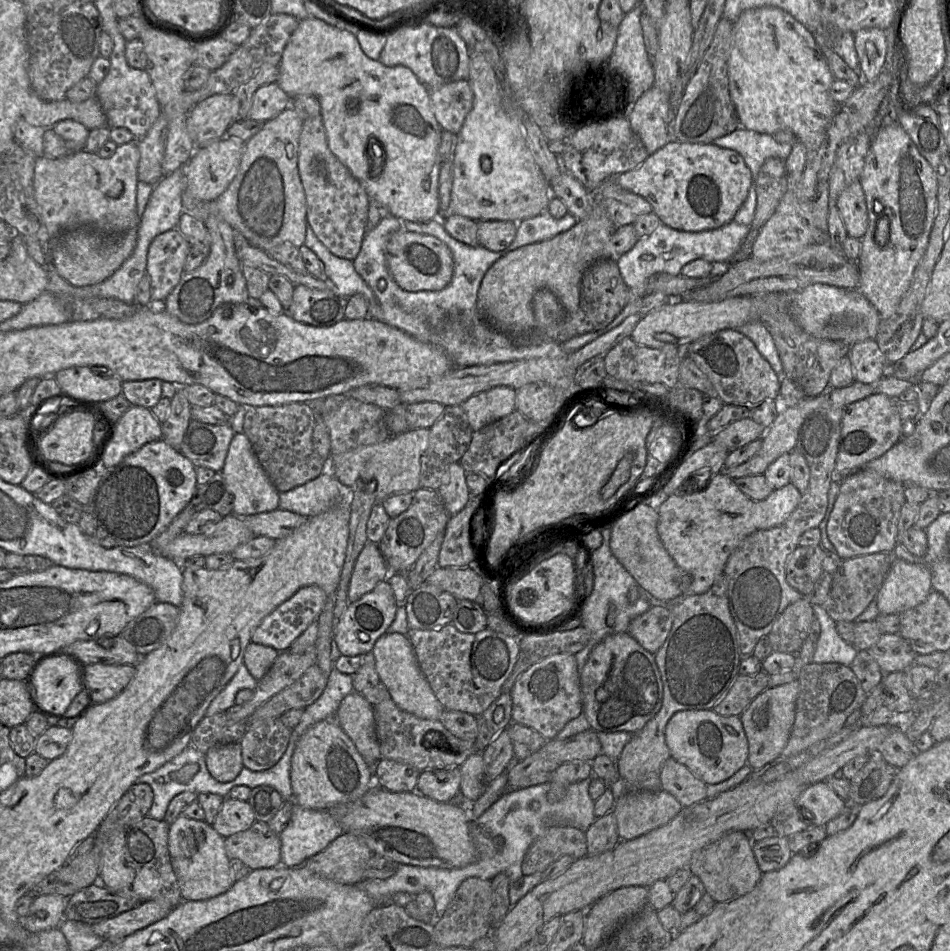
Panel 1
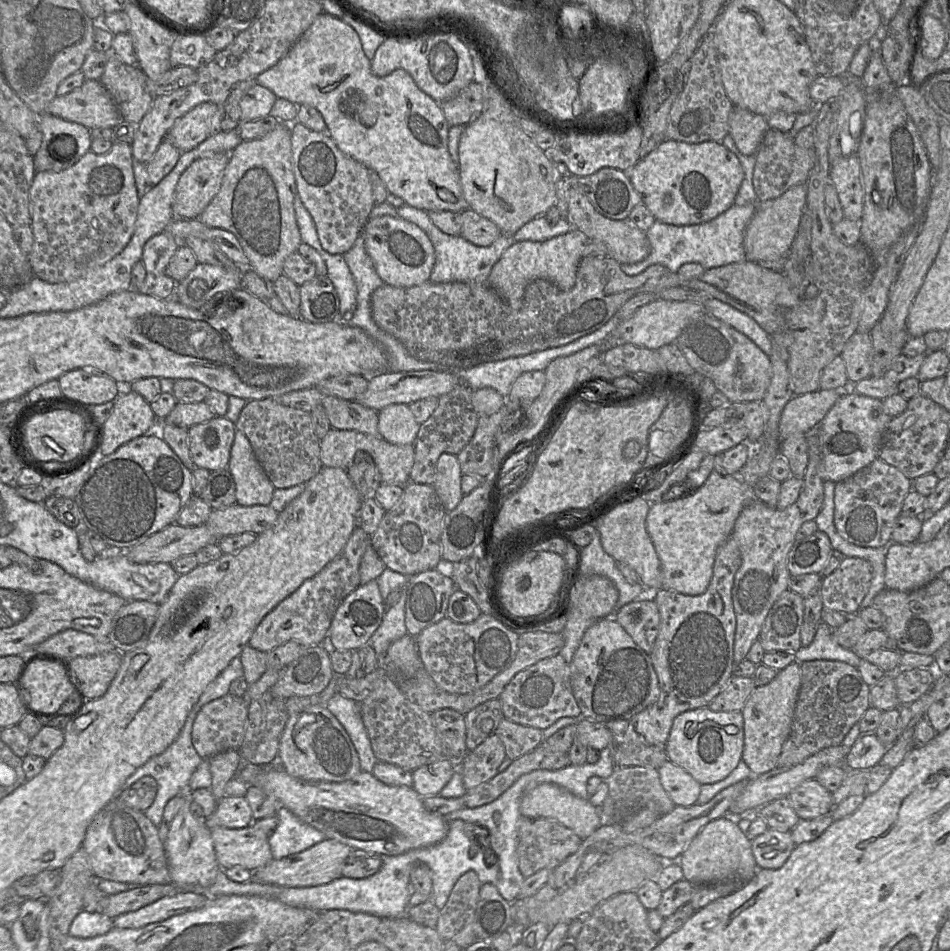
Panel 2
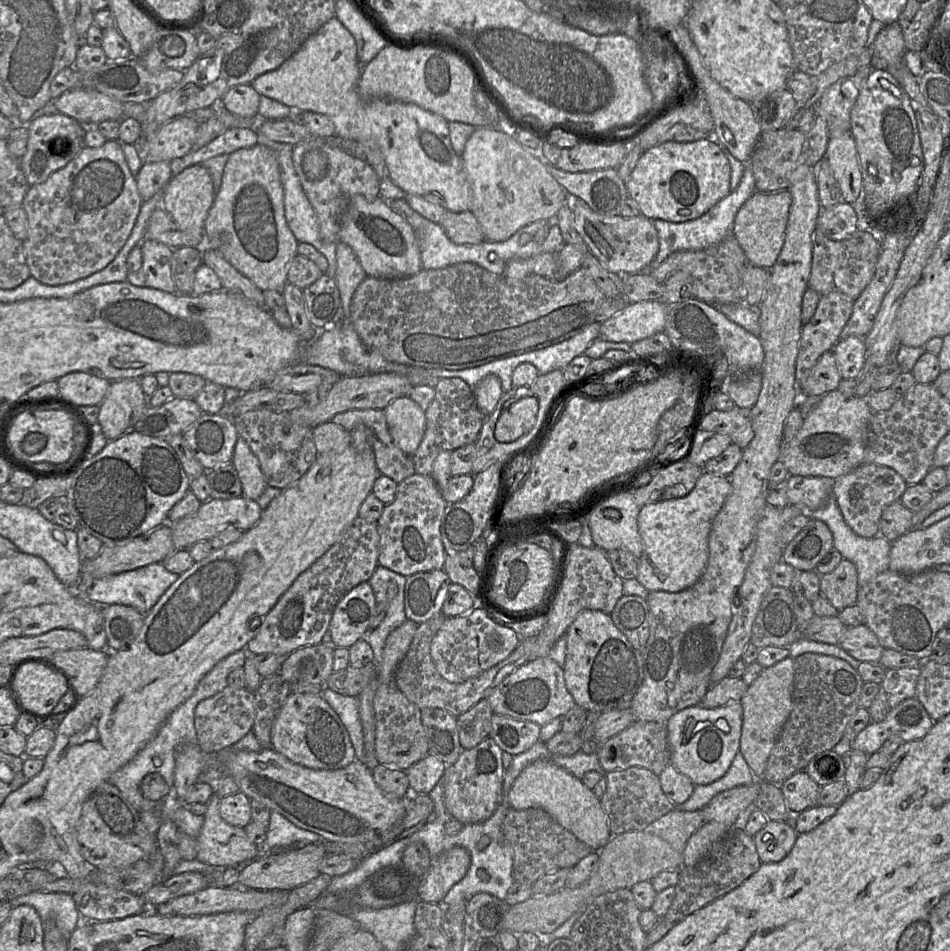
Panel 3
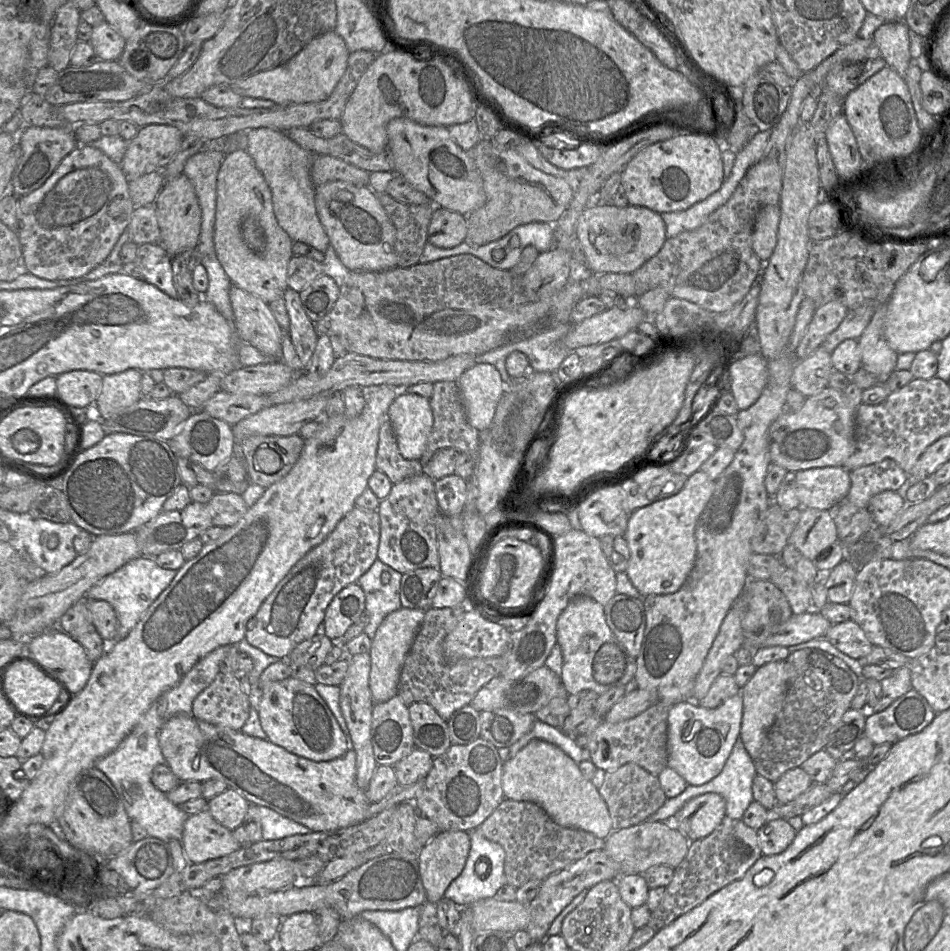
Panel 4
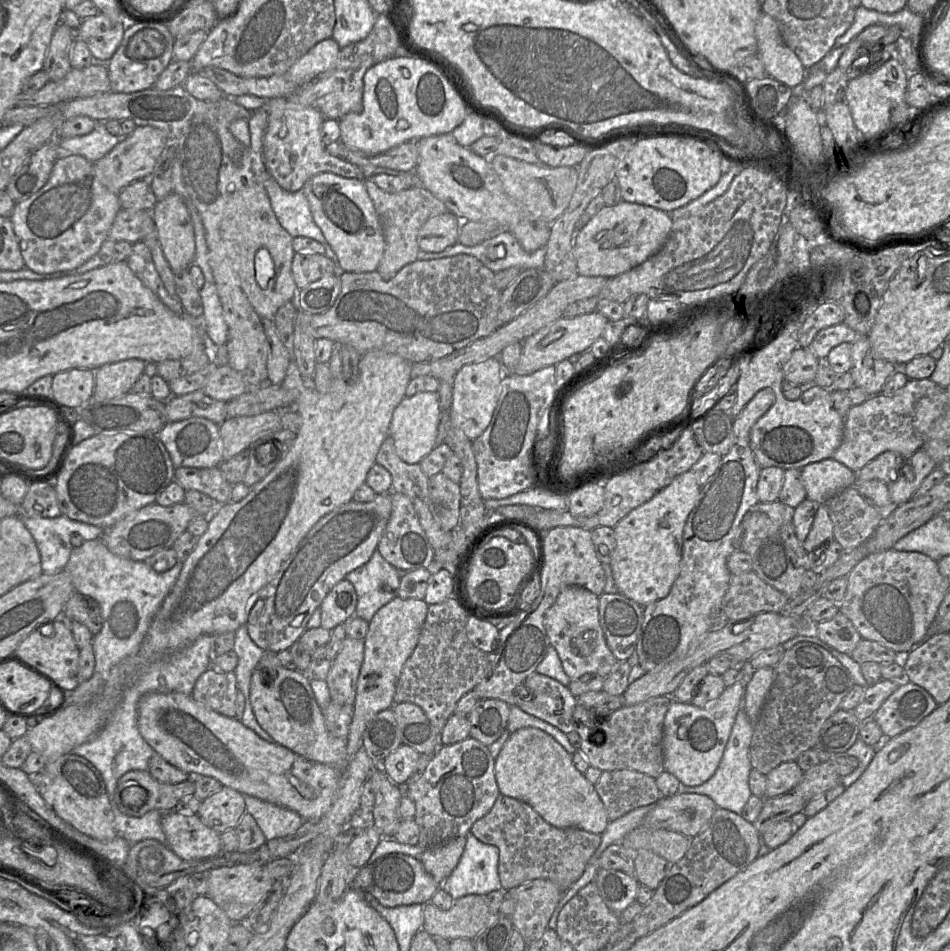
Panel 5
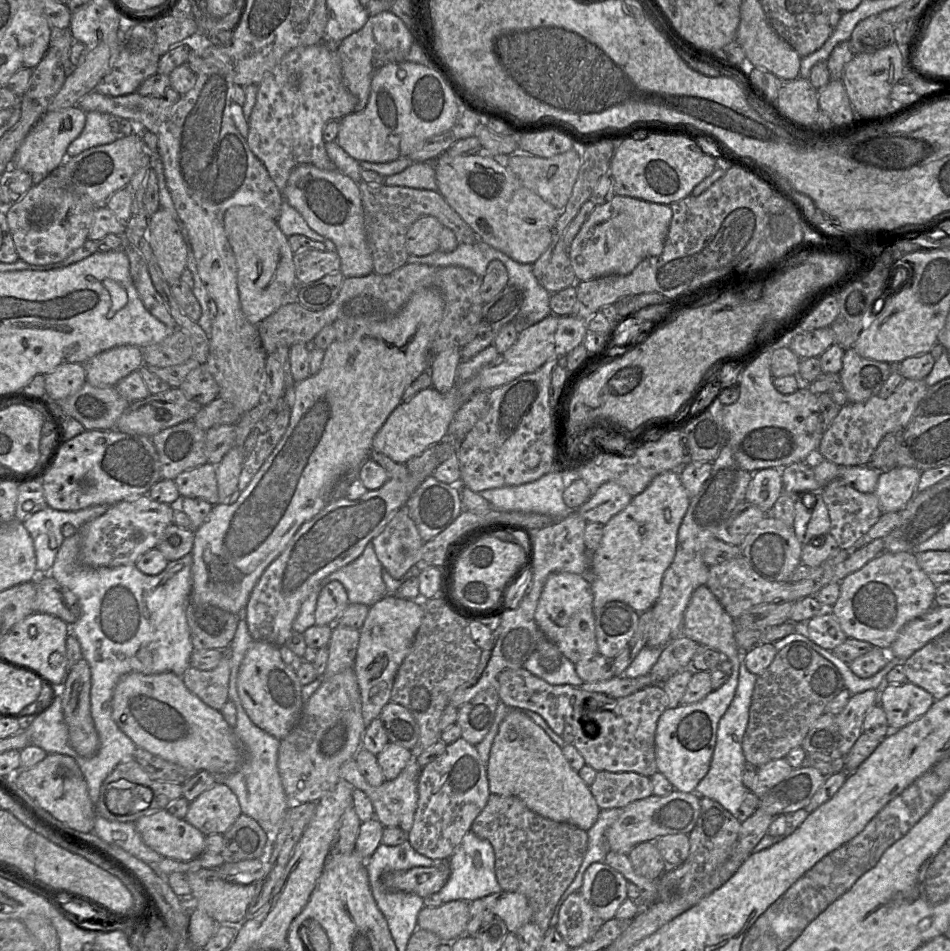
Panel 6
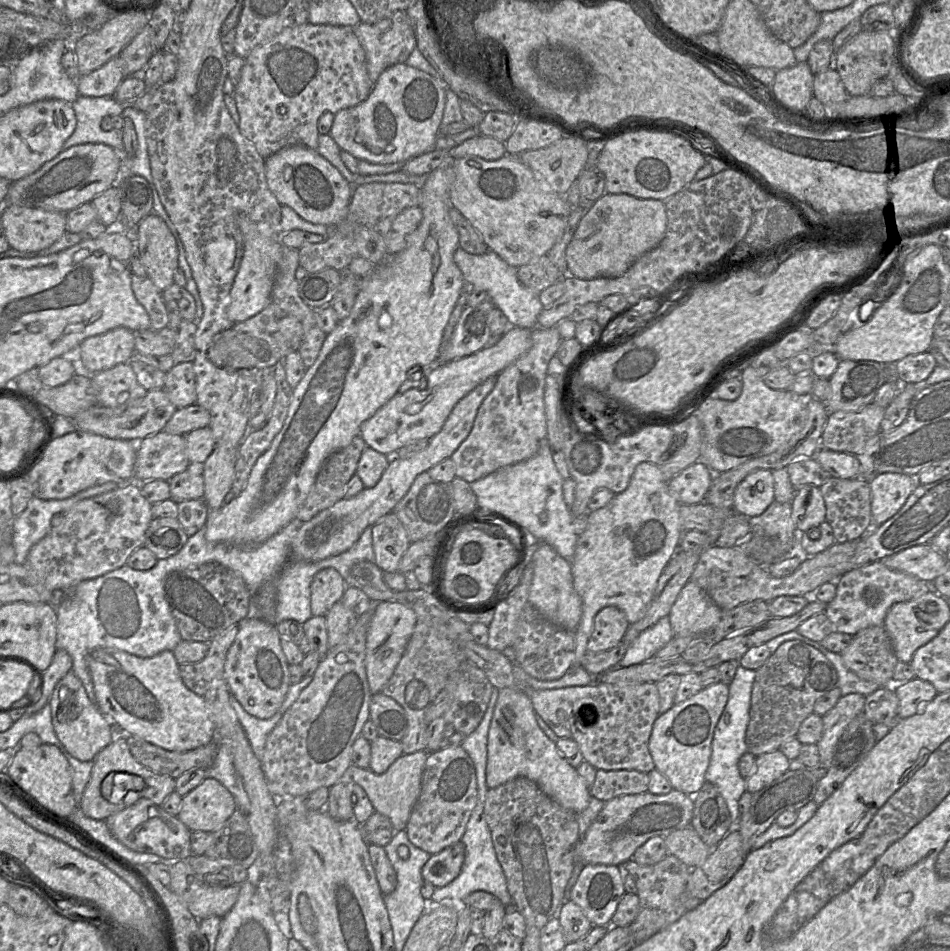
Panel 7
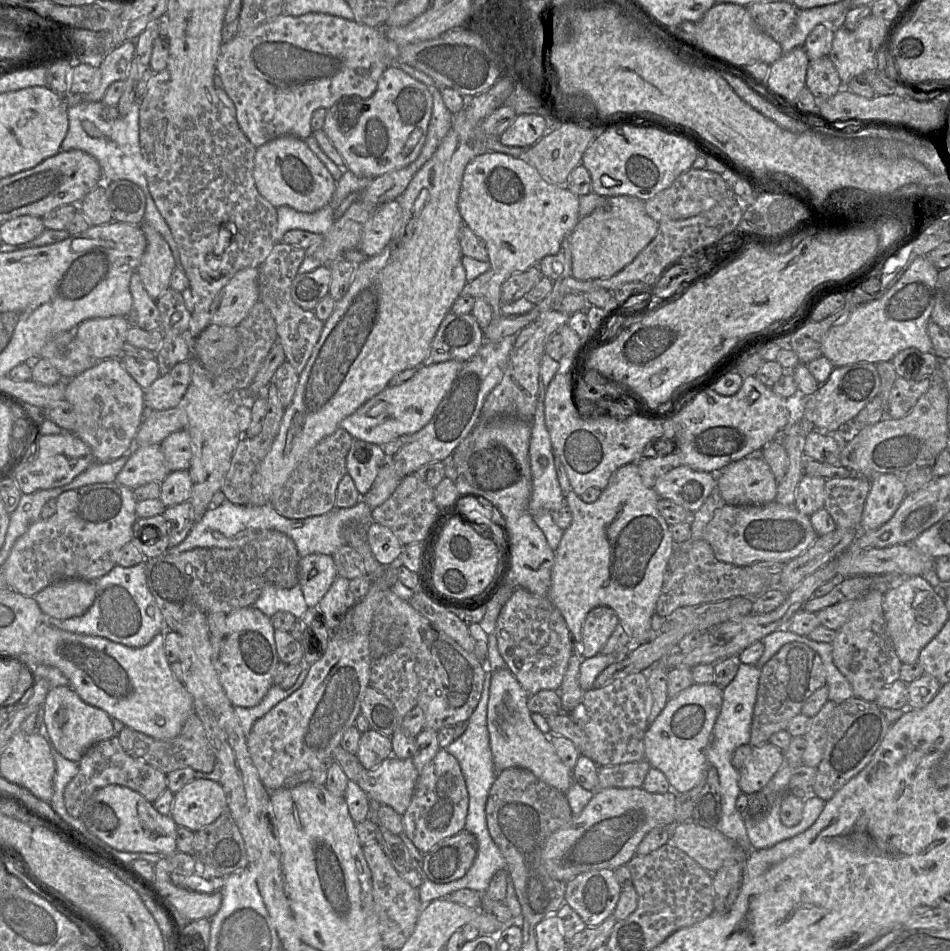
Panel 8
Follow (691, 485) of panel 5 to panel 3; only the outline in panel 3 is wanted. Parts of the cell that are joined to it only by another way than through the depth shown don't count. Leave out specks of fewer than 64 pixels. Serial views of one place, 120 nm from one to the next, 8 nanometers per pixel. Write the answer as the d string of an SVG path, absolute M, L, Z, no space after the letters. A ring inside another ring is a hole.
M703 472L686 496L641 507L637 525L643 552L638 559L636 579L649 592L680 592L699 580L708 563L712 522L731 491L729 477Z

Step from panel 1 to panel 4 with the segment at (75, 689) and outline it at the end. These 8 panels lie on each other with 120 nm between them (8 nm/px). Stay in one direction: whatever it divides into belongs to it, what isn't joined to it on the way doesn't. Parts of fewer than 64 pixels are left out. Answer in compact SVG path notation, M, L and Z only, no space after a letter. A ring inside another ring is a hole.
M26 661L12 662L3 672L3 689L22 711L50 709L58 698L58 685Z

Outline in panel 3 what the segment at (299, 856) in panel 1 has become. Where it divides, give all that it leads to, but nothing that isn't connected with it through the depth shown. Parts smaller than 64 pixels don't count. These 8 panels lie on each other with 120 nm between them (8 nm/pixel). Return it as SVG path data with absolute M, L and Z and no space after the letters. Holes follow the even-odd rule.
M271 810L264 848L288 849L295 845L308 845L321 840L318 834L298 828L277 811Z

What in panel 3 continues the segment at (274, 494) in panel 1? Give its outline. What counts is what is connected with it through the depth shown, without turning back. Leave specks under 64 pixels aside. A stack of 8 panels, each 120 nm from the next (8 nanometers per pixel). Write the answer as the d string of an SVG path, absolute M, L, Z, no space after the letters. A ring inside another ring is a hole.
M241 437L235 444L232 464L242 484L242 497L256 501L268 485L257 457Z

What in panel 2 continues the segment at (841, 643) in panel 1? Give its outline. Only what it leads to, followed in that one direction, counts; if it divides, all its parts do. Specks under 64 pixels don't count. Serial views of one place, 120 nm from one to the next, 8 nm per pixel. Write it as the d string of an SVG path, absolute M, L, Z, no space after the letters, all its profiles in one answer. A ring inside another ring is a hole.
M824 622L818 624L811 644L796 651L795 657L799 663L812 660L833 660L846 662L854 667L857 667L861 660L853 650L846 649L835 641L831 627Z

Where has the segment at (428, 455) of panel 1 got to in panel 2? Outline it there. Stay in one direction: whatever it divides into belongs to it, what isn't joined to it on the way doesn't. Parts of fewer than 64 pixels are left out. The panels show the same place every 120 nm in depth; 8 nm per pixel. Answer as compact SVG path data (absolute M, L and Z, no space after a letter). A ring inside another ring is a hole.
M461 383L452 391L438 398L438 406L431 416L420 425L414 442L414 463L410 472L410 481L417 484L433 485L436 464L443 453L458 455L469 443L477 427L479 416L471 402L473 389Z

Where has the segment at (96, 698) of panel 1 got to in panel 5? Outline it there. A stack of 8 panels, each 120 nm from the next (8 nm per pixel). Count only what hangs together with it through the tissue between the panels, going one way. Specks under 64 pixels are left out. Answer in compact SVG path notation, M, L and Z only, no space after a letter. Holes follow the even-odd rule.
M60 617L31 632L12 653L49 675L66 691L72 691L80 684L78 678L79 651L69 622Z

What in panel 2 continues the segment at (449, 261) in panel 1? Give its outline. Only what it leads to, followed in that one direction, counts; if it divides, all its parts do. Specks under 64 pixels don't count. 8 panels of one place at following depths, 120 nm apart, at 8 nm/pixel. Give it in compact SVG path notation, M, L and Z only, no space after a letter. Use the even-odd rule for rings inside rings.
M386 215L369 218L363 228L363 235L365 251L384 284L412 287L430 280L435 262L434 248L428 236L418 226L402 218Z

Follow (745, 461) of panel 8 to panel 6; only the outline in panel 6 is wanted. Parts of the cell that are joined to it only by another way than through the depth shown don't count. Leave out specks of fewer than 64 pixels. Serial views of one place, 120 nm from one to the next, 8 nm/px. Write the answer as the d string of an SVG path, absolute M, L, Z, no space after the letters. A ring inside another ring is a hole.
M765 468L753 473L745 499L770 513L774 503L783 491L781 469Z

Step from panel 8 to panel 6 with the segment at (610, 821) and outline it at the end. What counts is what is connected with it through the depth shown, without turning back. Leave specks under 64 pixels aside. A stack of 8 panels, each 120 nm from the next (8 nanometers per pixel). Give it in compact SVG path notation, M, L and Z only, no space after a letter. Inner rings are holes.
M674 789L667 796L651 795L628 804L605 831L609 850L629 856L631 850L639 843L655 841L670 834L689 835L700 815L700 799L701 797L694 792L686 793Z

